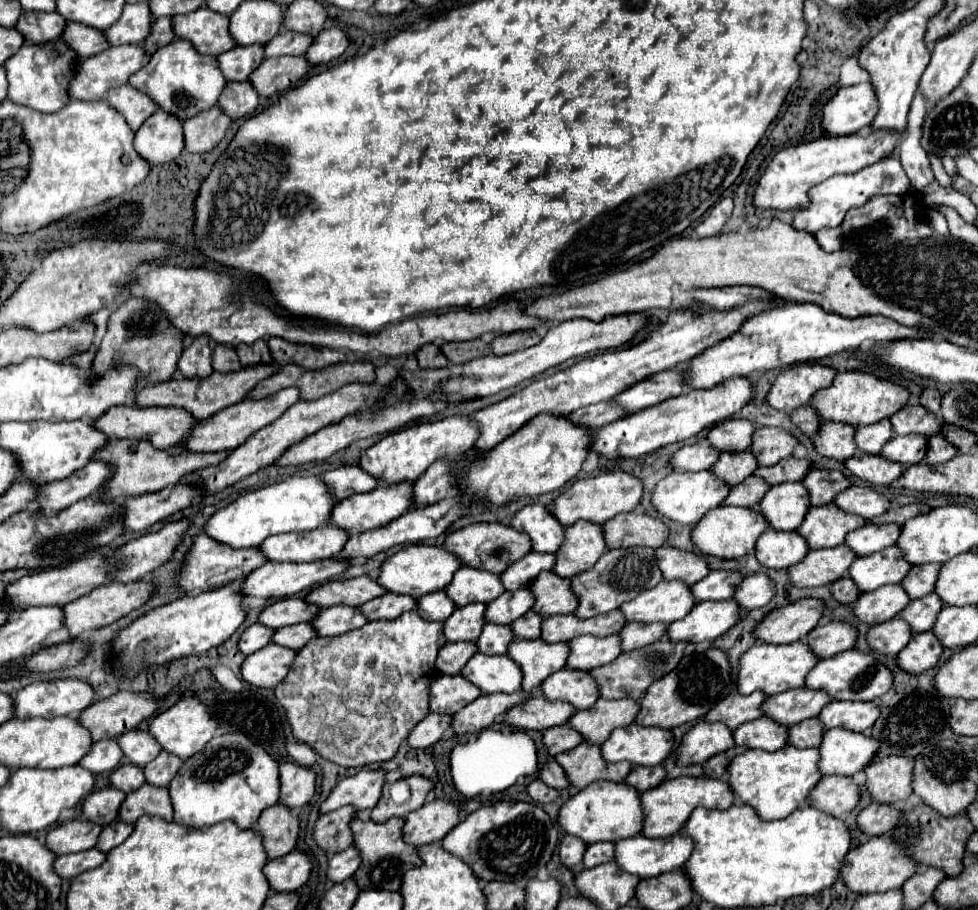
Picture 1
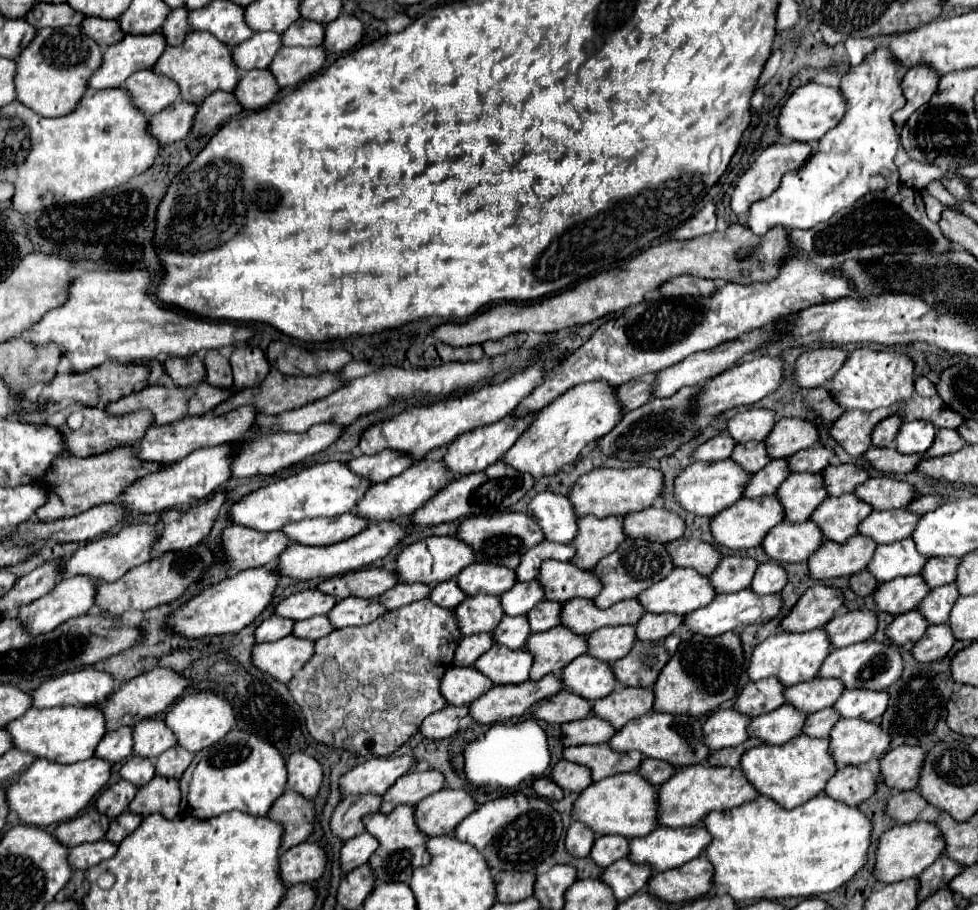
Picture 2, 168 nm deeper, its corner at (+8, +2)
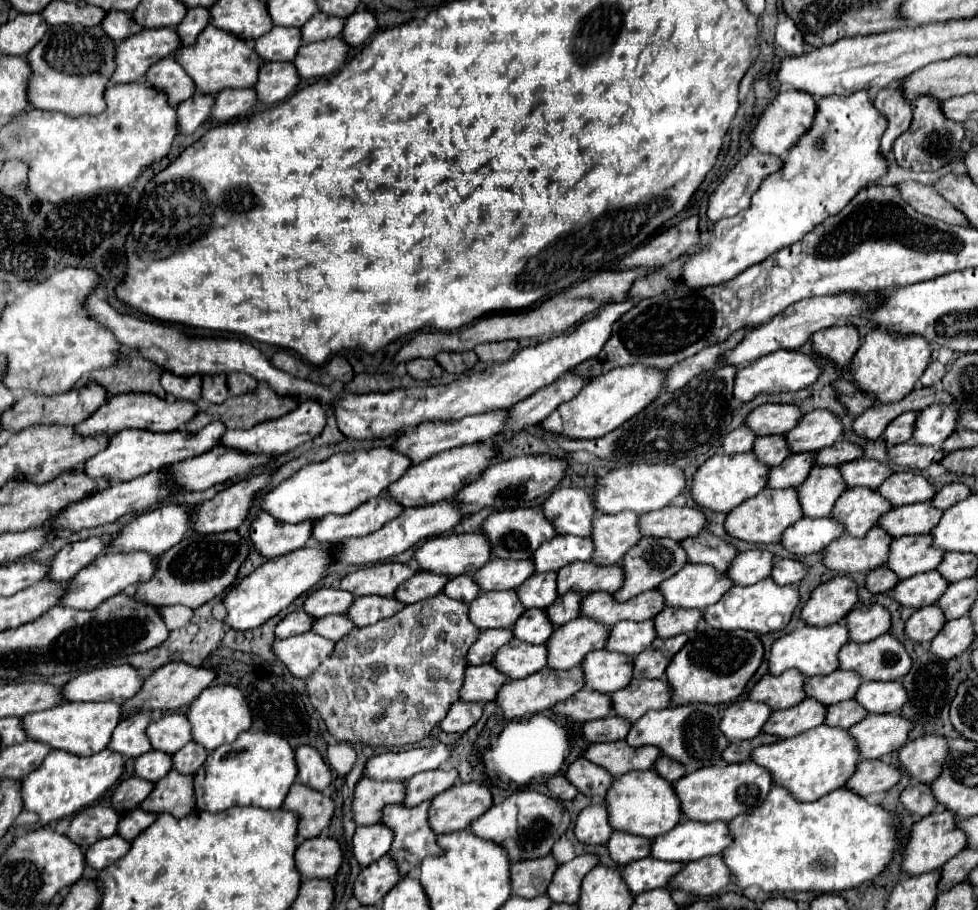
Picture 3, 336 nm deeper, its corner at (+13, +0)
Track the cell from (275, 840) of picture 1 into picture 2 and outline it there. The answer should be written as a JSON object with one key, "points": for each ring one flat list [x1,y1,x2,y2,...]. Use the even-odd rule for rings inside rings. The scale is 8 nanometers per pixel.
{"points":[[286,790,270,806,268,818,282,824,284,834,282,834,280,852,286,852,310,836,314,824,314,804,302,798,298,792]]}

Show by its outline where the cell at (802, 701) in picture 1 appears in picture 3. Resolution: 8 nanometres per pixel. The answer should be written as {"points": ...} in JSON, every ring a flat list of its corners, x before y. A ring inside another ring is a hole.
{"points":[[835,670,833,674,807,678,805,690,807,696,817,698,825,706,831,706,841,700,853,698,857,686,861,686,861,676,855,670]]}

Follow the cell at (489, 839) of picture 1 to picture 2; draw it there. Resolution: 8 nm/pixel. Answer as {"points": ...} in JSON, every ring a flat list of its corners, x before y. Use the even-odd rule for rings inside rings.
{"points":[[524,794,502,796,502,798,482,804,470,816,466,816,454,830,456,840,462,840,462,842,474,846,484,856,484,860,490,864,490,870,498,870,498,872,500,870,532,872,540,862,544,862,548,856,552,856,560,836,562,836,562,820,560,820,558,812,544,798,536,798,536,796,530,798]]}

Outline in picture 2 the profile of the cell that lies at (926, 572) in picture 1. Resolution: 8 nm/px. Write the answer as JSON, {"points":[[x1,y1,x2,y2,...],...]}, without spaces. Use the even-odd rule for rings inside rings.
{"points":[[948,556,948,558,930,558,922,568,922,578,930,584,930,588,950,584,956,578,958,562,960,562,960,558,952,558,952,556]]}

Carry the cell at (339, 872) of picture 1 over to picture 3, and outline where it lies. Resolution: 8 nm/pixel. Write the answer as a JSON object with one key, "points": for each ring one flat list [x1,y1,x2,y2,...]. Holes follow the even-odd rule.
{"points":[[381,822,373,826,357,826,357,832,353,836,353,854,357,862,365,868,385,856,389,852,391,842,393,830,389,830,389,826,383,826]]}

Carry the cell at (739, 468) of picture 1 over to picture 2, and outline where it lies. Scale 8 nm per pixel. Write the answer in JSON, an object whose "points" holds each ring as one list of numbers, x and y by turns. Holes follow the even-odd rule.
{"points":[[746,442,746,444,736,444,732,456,730,456,736,464,740,464,746,472,754,474,760,468,764,468,768,464,768,454,764,448,764,442]]}

